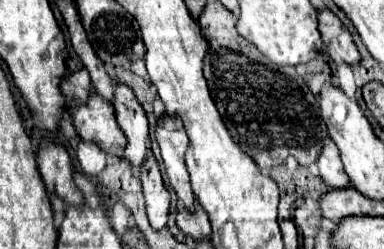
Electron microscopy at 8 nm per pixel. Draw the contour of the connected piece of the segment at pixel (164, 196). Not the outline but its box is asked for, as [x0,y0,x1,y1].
[140,148,170,230]

